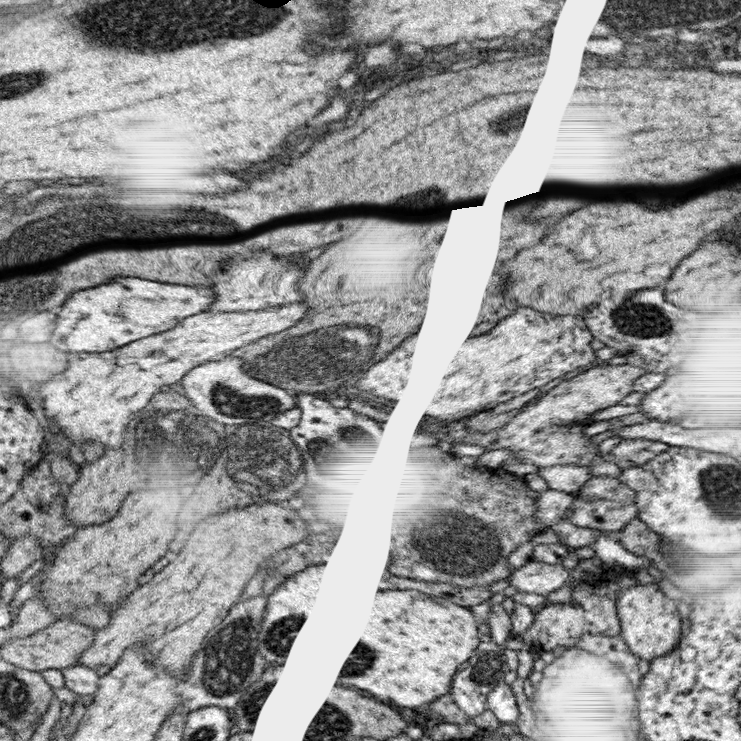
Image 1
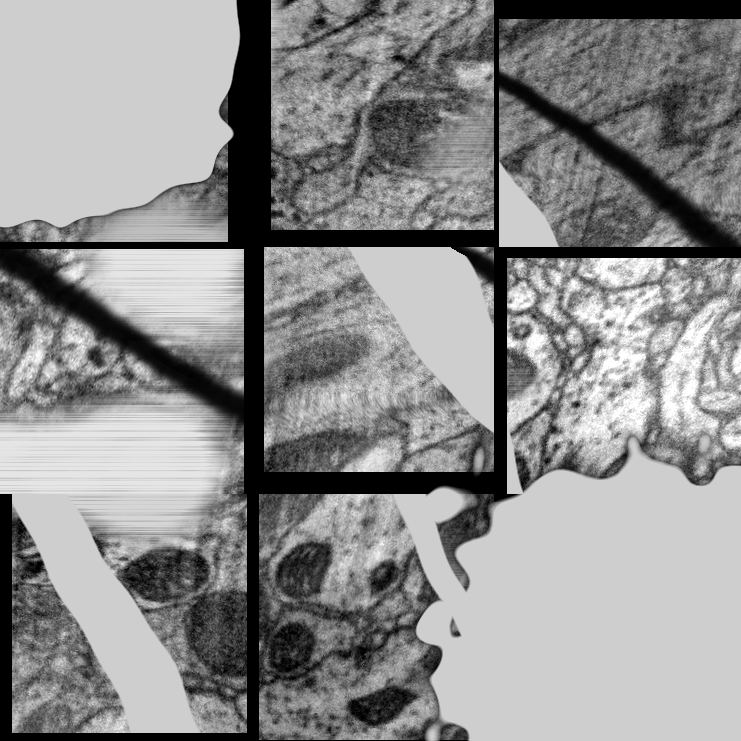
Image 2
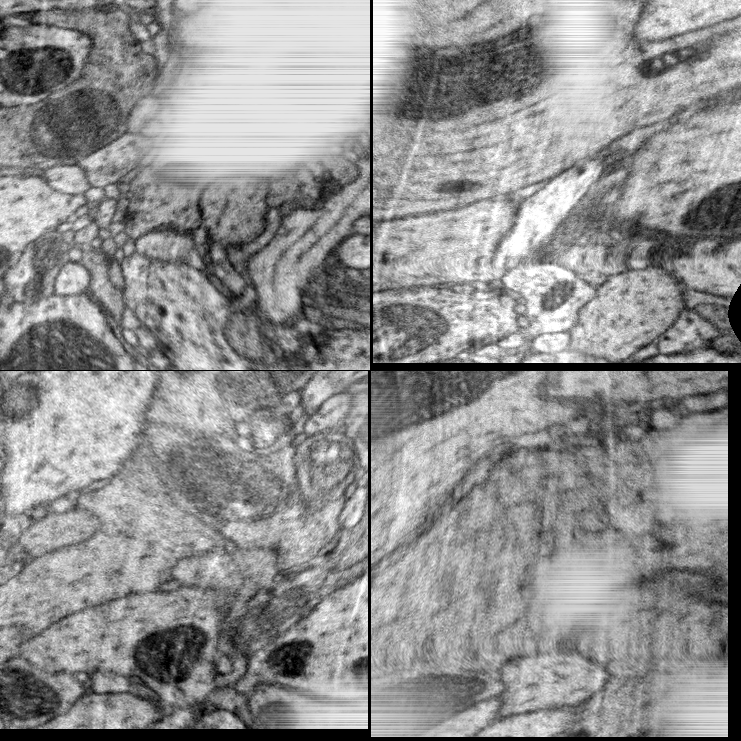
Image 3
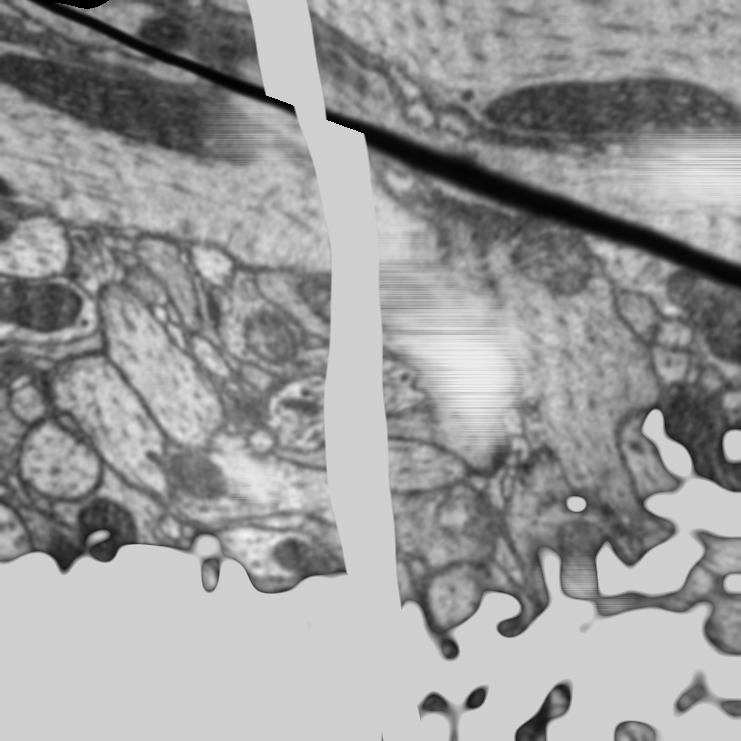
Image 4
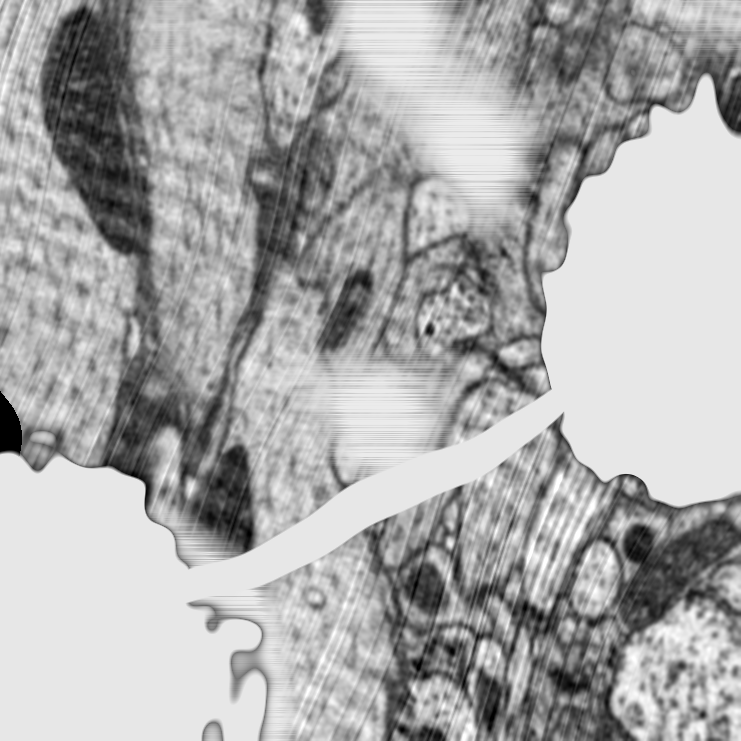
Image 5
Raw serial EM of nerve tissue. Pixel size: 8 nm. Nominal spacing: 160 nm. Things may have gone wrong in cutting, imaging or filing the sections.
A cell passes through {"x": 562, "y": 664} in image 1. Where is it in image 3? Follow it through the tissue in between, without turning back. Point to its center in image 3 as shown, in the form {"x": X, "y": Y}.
{"x": 169, "y": 244}

